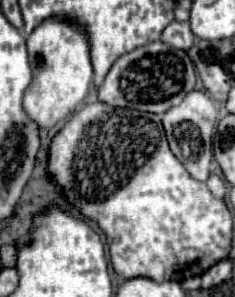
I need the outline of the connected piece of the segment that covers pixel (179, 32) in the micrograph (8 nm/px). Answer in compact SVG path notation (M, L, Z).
M176 20L170 22L160 34L160 42L166 42L180 50L188 50L194 44L194 34L190 30L190 22L176 22Z

